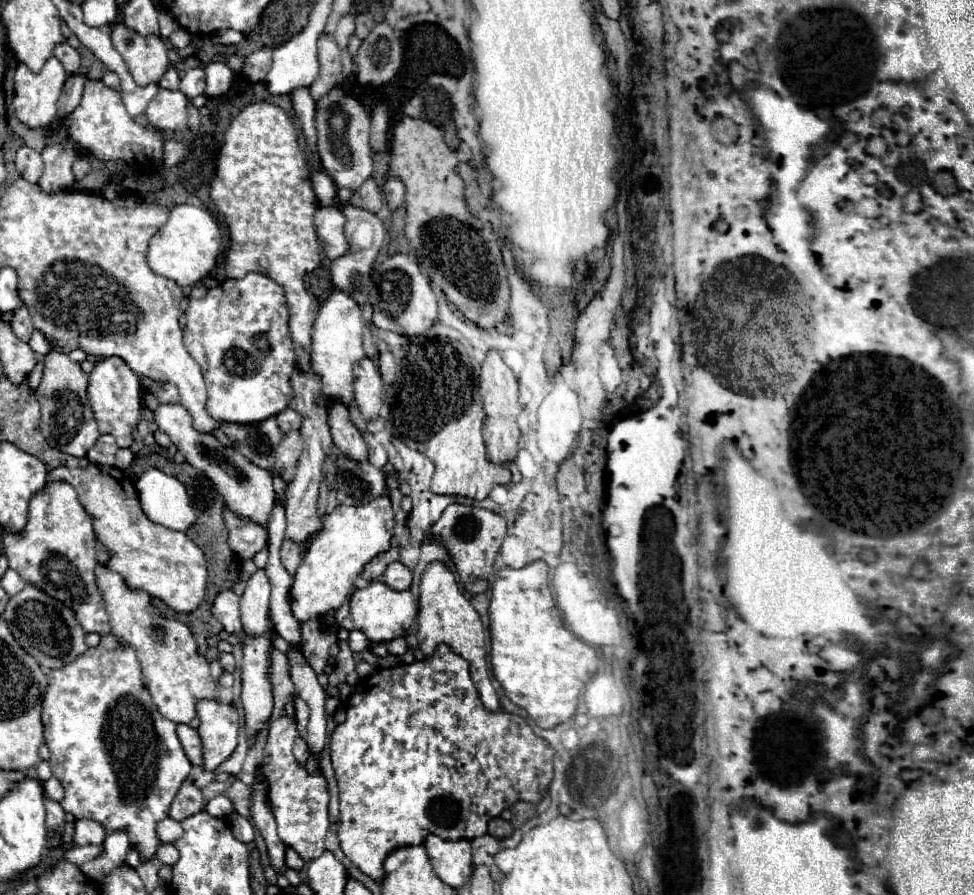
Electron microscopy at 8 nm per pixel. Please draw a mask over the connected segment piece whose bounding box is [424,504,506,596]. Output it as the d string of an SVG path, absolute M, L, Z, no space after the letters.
M450 504L448 508L444 508L440 520L436 520L424 530L424 536L440 542L446 548L450 560L454 562L458 570L460 582L468 594L476 596L476 594L486 592L494 558L502 546L502 540L506 538L506 520L502 516L484 508Z

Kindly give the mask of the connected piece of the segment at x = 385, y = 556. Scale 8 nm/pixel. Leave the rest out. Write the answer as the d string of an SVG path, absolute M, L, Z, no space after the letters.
M394 544L388 552L382 552L382 554L374 556L374 558L366 564L366 568L364 568L364 572L362 572L362 578L364 578L364 580L374 580L374 578L382 576L384 570L386 570L386 566L392 564L392 562L396 562L398 556L400 556L400 550L398 550L398 546Z

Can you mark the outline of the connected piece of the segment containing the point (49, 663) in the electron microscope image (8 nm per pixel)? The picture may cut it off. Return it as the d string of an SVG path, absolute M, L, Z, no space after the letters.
M26 584L16 596L8 600L2 618L8 622L8 628L18 644L30 656L34 656L42 668L60 668L64 664L70 664L80 652L88 648L84 642L86 632L80 628L80 624L76 624L72 612L68 612L64 604L52 600L48 594L40 592L40 588L32 584Z

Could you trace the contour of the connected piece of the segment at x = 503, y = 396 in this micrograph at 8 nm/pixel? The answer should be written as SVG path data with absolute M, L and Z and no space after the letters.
M496 350L488 352L486 362L482 364L482 372L480 372L480 396L482 396L484 412L486 412L482 434L484 434L484 444L486 444L486 458L494 464L512 462L518 454L520 440L522 440L518 418L526 407L525 400L520 399L518 392L520 392L519 383L514 372L504 364L502 356Z

